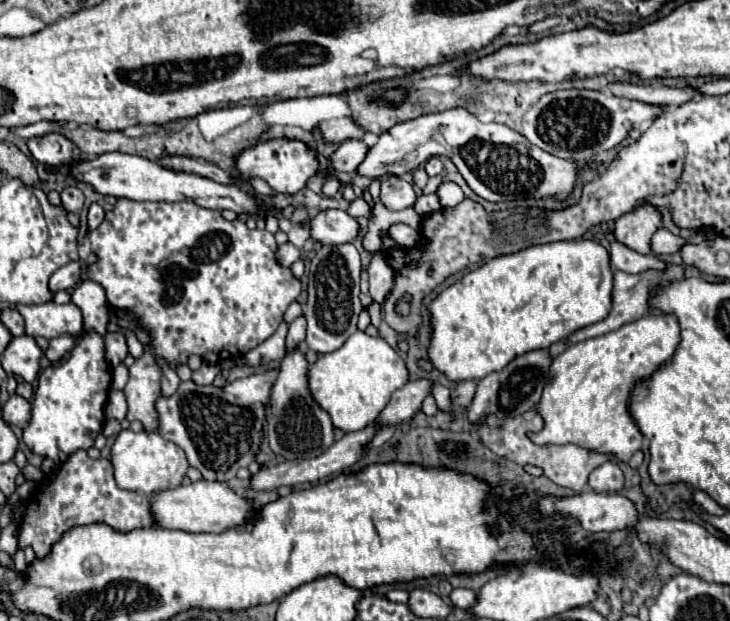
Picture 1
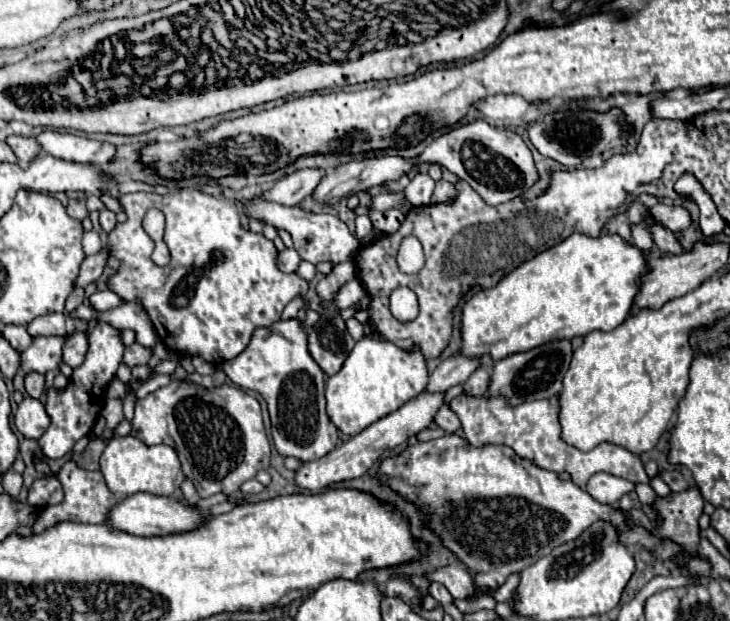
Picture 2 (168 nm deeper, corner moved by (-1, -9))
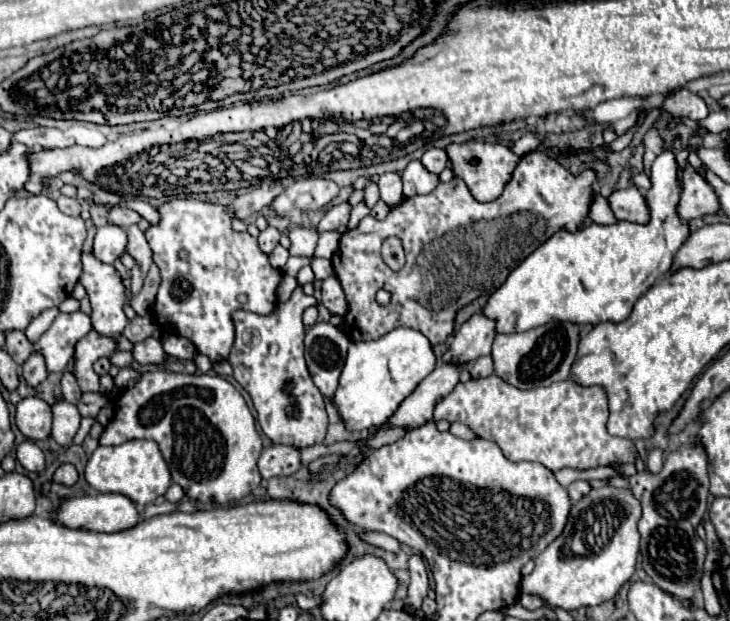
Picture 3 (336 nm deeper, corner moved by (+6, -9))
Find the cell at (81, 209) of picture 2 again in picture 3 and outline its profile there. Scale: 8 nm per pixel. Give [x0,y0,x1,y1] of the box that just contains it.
[58,195,80,217]

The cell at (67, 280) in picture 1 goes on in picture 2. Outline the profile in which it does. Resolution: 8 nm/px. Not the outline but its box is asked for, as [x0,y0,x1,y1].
[75,249,107,289]

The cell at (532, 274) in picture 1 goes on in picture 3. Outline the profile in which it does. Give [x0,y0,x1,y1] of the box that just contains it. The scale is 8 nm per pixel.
[482,151,690,333]

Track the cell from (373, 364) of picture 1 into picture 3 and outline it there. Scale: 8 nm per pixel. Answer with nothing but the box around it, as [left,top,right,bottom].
[336,327,436,431]

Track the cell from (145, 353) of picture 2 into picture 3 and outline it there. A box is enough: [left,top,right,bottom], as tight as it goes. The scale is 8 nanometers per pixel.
[132,337,168,365]

